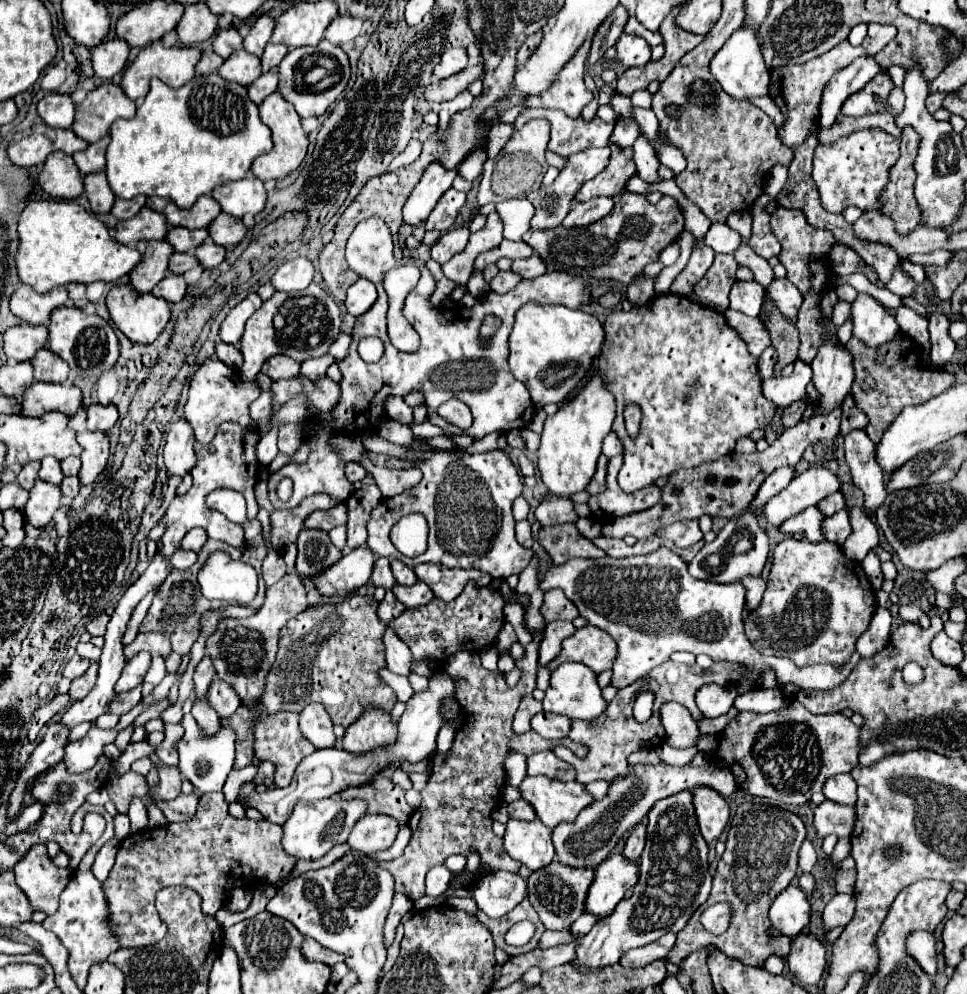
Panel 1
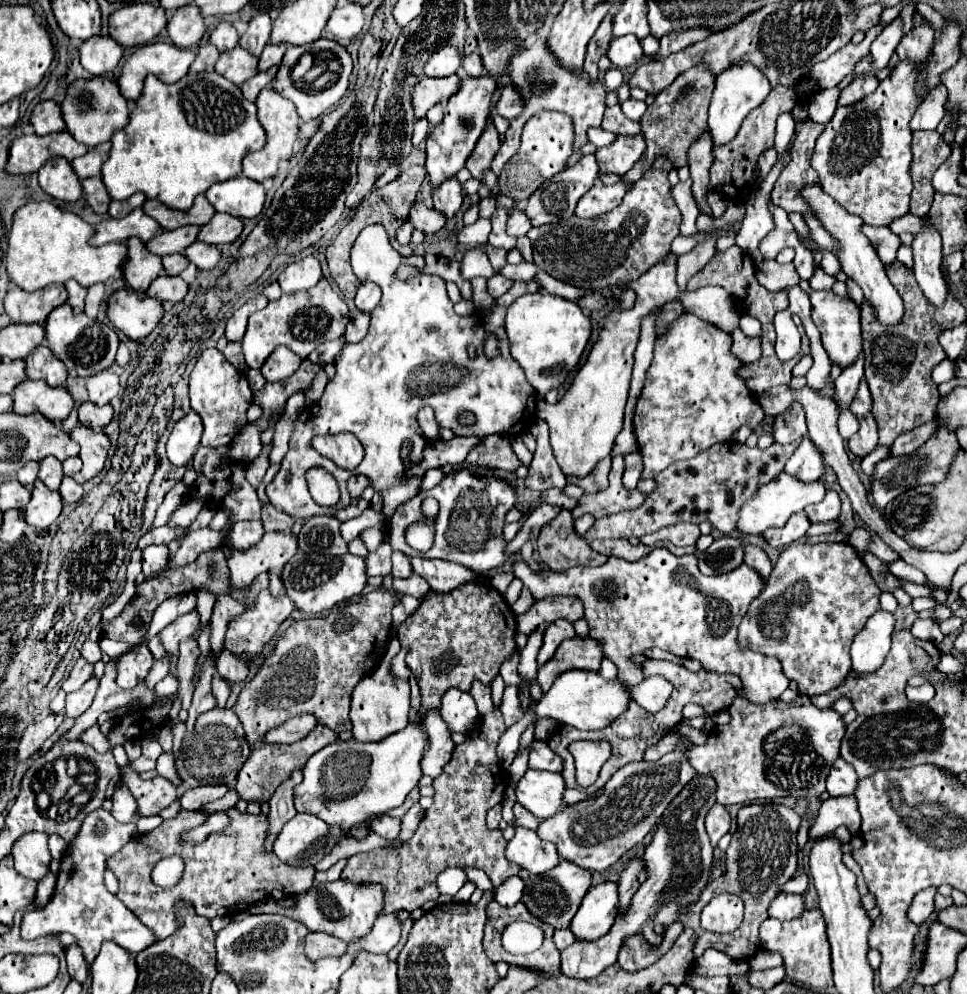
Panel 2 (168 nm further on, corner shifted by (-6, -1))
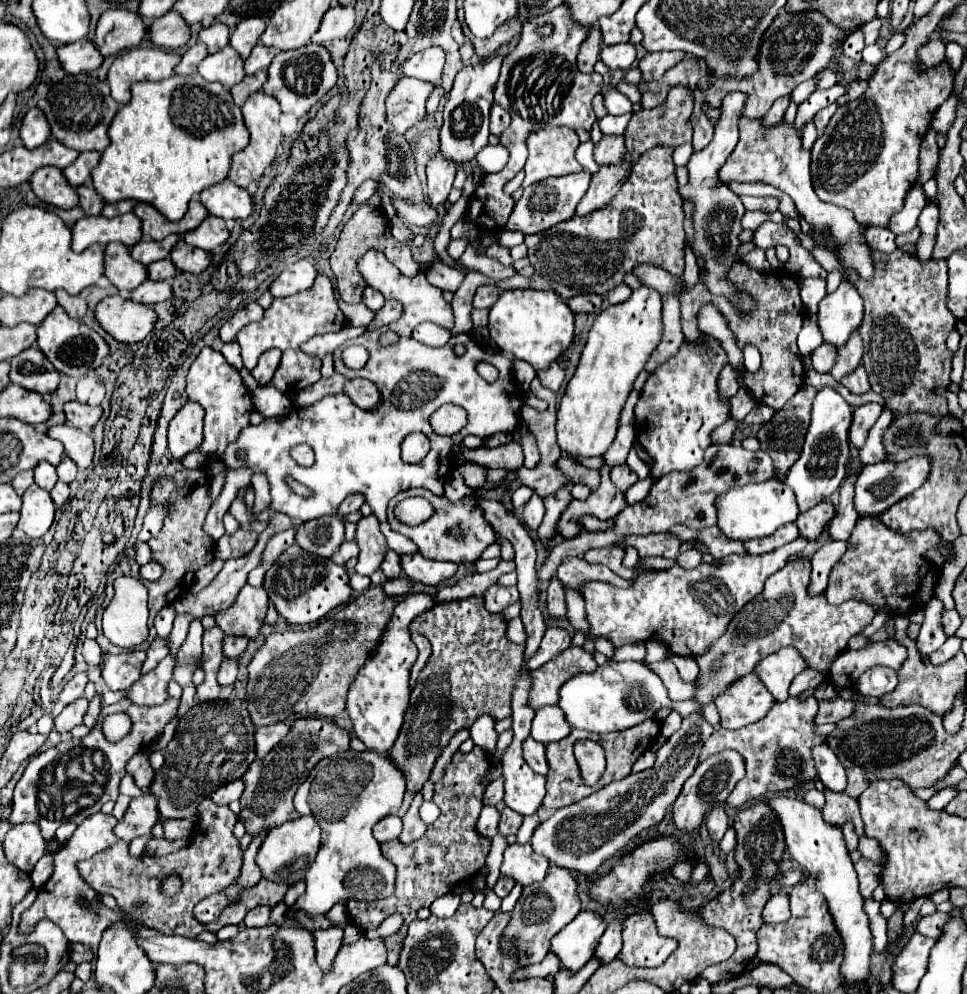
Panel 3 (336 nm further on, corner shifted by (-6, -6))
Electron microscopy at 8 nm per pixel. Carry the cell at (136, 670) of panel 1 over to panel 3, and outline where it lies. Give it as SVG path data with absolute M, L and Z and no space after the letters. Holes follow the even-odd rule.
M125 650L121 654L103 654L103 680L117 692L131 688L141 678L141 666L145 662L145 652Z

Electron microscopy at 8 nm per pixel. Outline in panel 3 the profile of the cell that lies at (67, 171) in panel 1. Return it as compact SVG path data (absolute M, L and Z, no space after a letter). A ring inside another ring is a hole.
M53 166L39 168L31 176L31 188L47 204L53 204L57 208L75 208L79 204L79 194L77 190L67 182L63 172Z

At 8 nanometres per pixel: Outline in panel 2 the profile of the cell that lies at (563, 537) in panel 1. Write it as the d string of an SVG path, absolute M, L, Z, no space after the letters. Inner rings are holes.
M561 509L551 523L541 527L537 551L541 563L551 571L567 571L575 565L603 565L607 561L605 555L589 549L589 543L573 531L569 509Z

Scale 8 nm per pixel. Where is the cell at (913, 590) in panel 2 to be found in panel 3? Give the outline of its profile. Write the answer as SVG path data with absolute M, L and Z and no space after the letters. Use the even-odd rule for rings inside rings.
M933 596L925 604L925 618L923 618L923 626L921 626L919 638L917 638L917 648L925 656L935 652L947 640L947 634L943 630L943 622L941 622L943 610L945 610L943 602L937 596Z

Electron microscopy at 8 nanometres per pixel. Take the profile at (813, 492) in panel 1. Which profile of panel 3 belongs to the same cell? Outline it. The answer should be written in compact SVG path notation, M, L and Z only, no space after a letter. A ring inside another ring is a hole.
M779 478L761 484L747 484L743 488L733 488L727 494L721 494L717 500L719 520L717 526L721 532L733 540L751 540L773 534L779 526L795 522L799 516L799 506L795 502L793 490Z

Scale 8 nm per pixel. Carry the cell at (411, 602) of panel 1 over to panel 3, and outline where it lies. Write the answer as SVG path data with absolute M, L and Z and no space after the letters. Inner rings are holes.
M395 578L395 580L387 580L383 584L383 590L387 596L393 596L393 598L401 598L401 596L407 596L413 592L413 582L409 578Z

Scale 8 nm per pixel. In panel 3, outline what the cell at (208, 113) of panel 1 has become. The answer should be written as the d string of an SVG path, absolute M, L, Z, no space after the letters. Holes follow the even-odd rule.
M173 74L159 82L137 82L131 86L131 94L131 102L125 104L111 122L111 144L103 152L99 166L91 172L93 186L105 202L133 198L155 206L169 220L179 220L187 212L187 204L195 194L229 176L233 154L247 146L251 134L243 122L241 108L235 106L231 98L231 92L219 82L207 82L199 74Z

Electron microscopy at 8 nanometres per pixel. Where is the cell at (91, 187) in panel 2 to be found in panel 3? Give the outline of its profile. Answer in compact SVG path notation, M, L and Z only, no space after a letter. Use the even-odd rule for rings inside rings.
M79 186L77 192L79 192L79 206L85 210L85 214L91 212L91 216L99 216L105 202L103 202L103 198L99 198L95 188L93 186Z

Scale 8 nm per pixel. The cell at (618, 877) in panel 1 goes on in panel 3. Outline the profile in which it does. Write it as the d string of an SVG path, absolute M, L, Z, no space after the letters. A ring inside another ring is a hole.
M581 910L575 920L551 940L551 950L559 956L563 968L577 972L595 954L595 946L605 928L607 922L599 912Z

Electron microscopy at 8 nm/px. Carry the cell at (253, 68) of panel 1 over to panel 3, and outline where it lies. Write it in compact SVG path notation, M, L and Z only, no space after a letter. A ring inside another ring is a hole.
M225 46L217 54L209 54L199 64L199 74L211 82L221 82L227 90L231 90L231 86L239 84L245 78L243 58L239 58L231 46Z

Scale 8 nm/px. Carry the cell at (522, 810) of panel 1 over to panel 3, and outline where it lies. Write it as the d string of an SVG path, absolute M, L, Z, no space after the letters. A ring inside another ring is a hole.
M503 806L499 808L501 810L501 822L499 822L499 832L503 836L509 836L509 834L517 834L519 832L519 826L523 822L523 816L521 814L515 814L511 808Z

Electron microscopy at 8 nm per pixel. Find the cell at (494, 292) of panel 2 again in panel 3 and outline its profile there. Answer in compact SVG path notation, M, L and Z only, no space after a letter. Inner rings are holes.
M479 286L475 292L473 306L475 308L491 308L497 302L499 294L501 294L501 290L497 286Z

